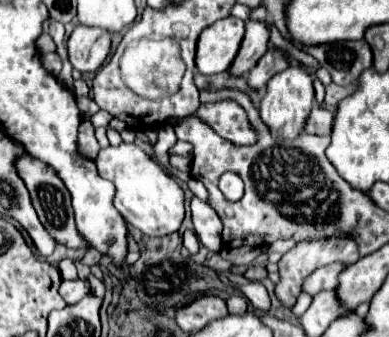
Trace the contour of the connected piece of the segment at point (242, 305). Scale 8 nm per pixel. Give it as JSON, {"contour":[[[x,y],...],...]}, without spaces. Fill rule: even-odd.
{"contour":[[[233,294],[229,300],[227,300],[227,308],[231,314],[245,314],[247,312],[247,300]]]}

